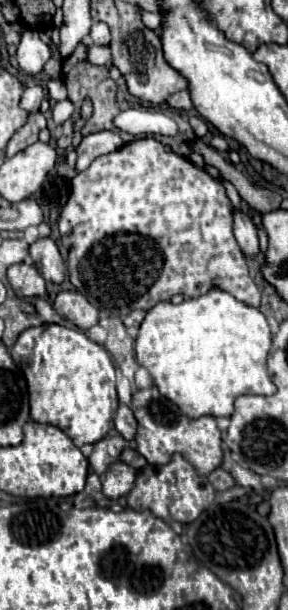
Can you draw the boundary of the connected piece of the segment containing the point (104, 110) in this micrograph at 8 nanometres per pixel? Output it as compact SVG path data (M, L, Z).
M81 42L77 46L77 50L63 60L63 82L67 86L67 98L73 102L73 106L77 106L77 98L85 98L89 96L93 102L93 116L89 118L87 126L83 128L83 134L91 134L91 132L101 132L101 130L113 130L113 118L121 112L119 104L115 100L115 90L117 84L111 80L109 76L109 68L107 66L95 66L87 62L87 46Z

